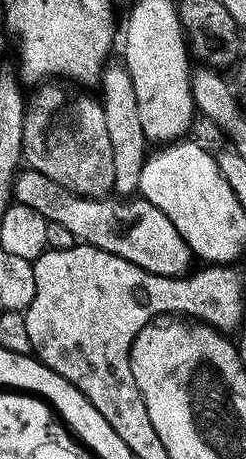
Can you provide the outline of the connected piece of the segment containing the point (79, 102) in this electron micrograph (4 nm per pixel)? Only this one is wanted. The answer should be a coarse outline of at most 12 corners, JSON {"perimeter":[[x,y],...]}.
{"perimeter":[[47,81],[23,113],[22,162],[90,199],[112,194],[98,98]]}

